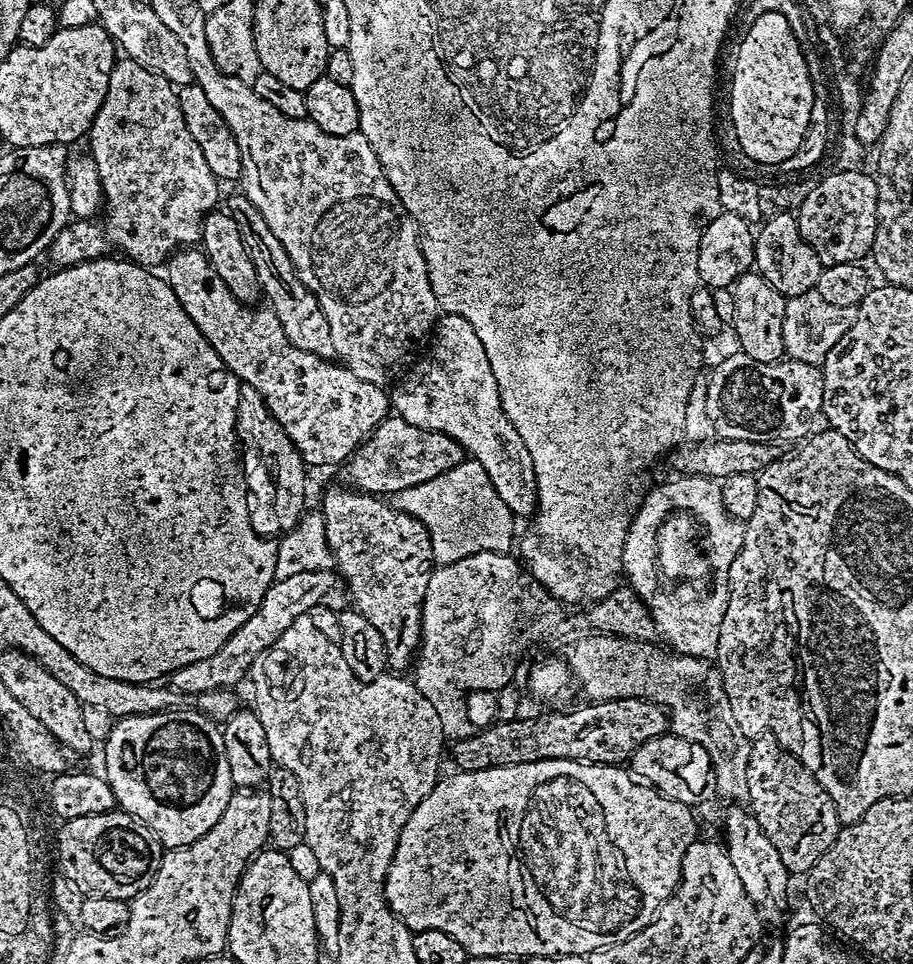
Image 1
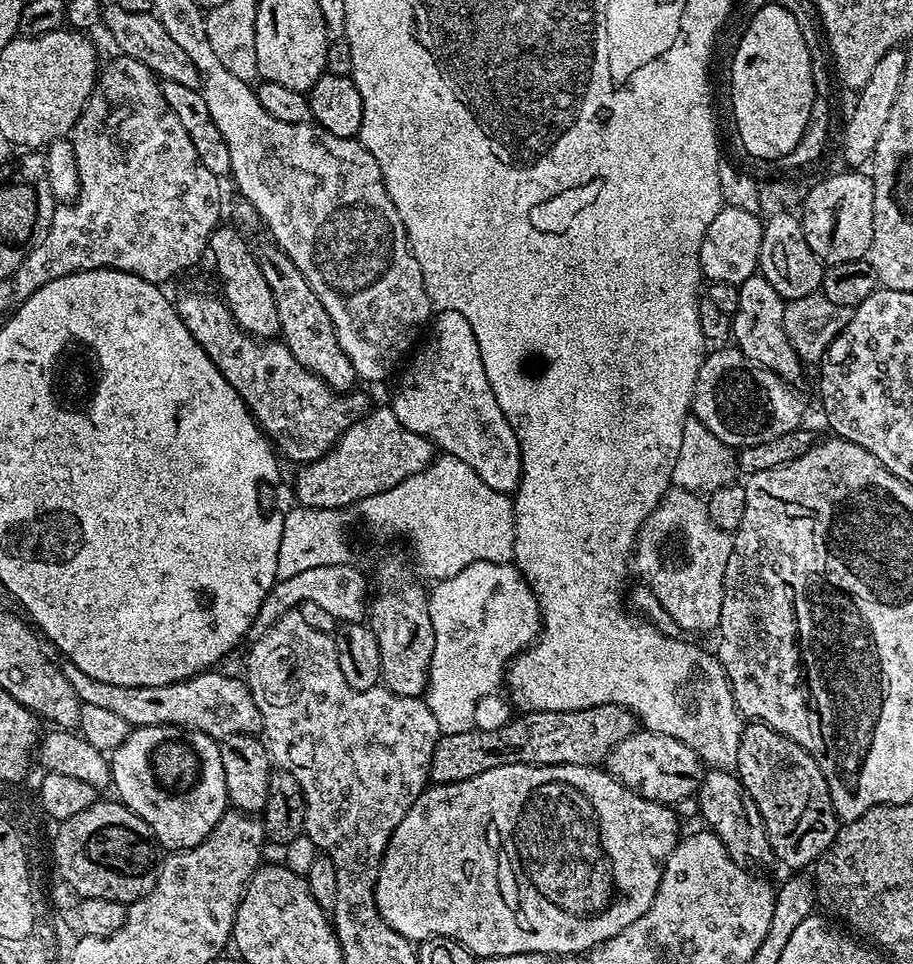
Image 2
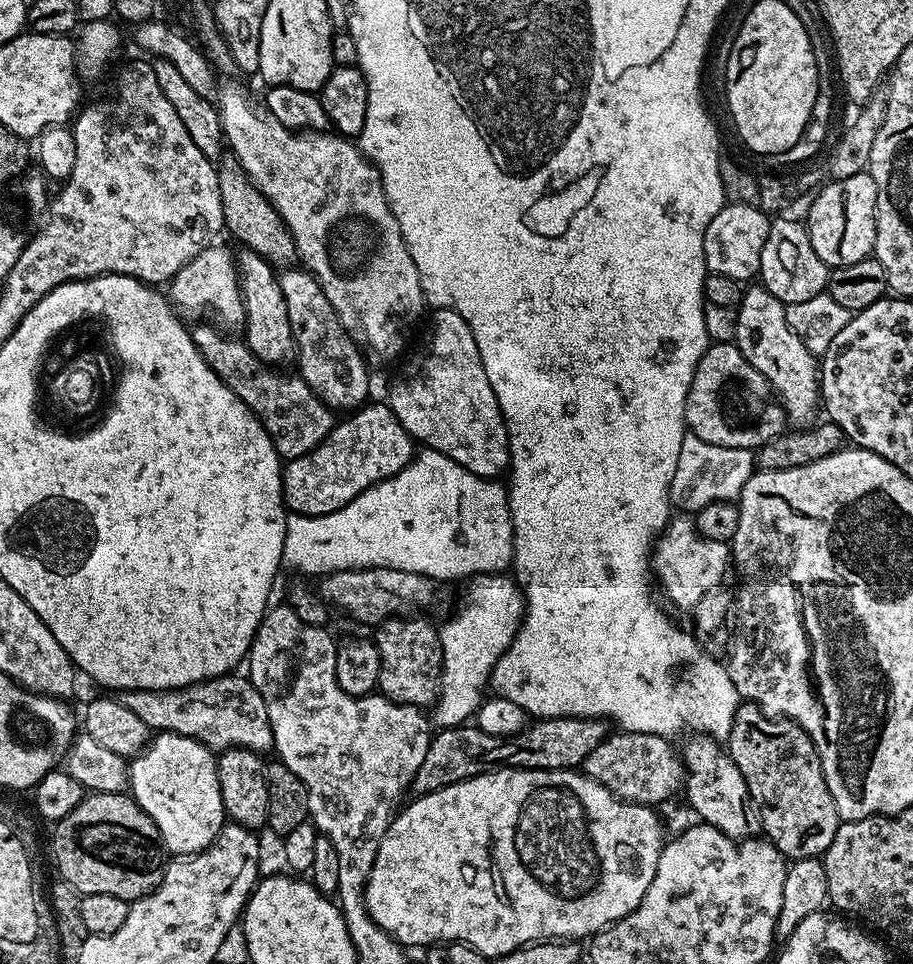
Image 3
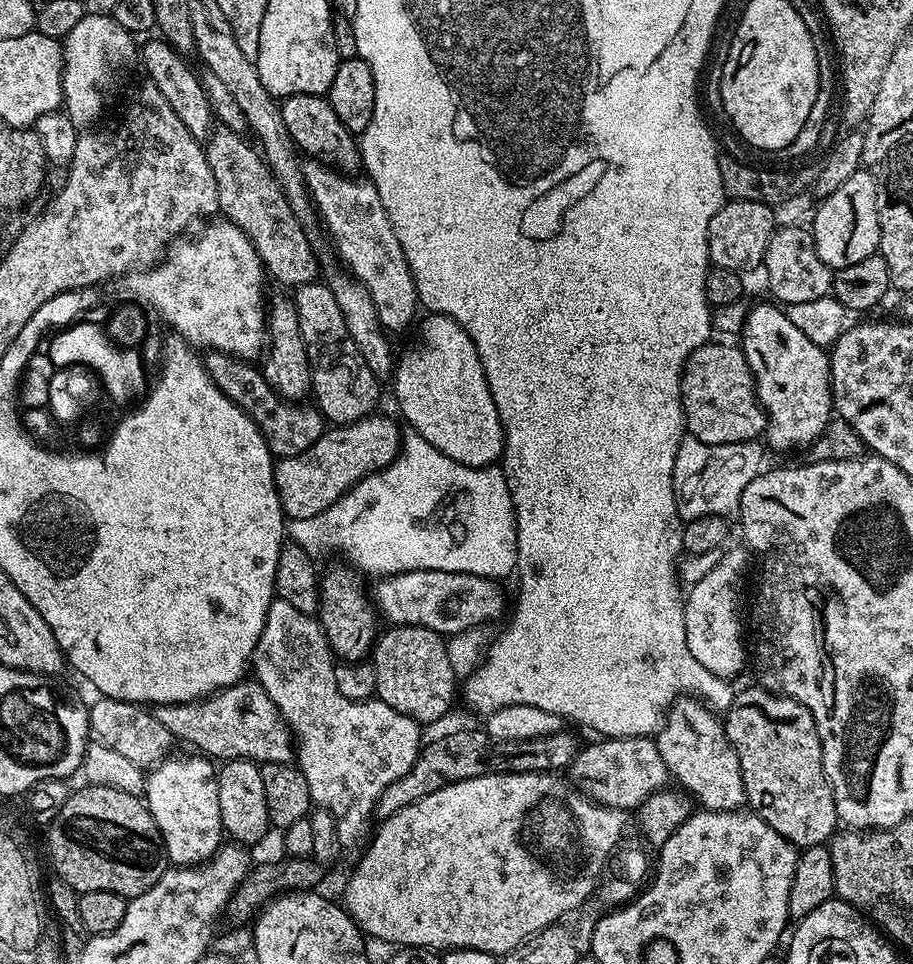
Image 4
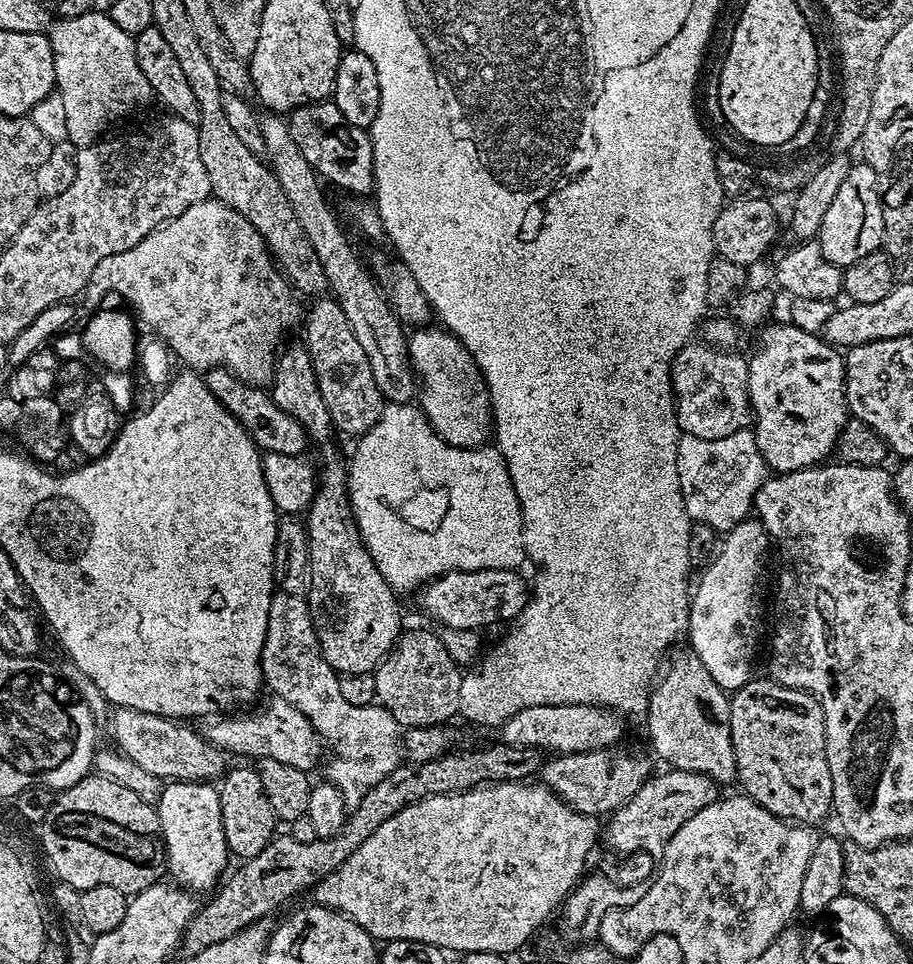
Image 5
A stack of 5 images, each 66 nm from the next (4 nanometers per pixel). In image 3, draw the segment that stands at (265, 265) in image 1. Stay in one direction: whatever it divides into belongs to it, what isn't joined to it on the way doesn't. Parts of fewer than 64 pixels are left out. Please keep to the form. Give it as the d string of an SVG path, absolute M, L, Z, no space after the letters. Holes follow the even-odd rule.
M292 266L281 271L278 279L282 298L286 298L286 310L290 314L290 330L296 343L295 359L300 360L298 375L329 408L359 409L369 399L368 368L364 365L365 353L342 326L334 306L330 306L330 298L326 298L322 286L312 277L311 272Z

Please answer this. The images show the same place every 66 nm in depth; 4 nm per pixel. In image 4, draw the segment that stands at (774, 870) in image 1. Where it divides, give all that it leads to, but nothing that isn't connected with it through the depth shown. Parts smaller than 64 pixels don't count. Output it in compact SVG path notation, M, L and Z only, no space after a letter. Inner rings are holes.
M696 698L677 700L668 709L666 719L654 739L658 754L662 754L662 762L666 762L669 777L677 780L681 784L677 785L694 797L701 809L735 812L745 807L742 766L738 762L738 754L726 734L723 719L707 704Z

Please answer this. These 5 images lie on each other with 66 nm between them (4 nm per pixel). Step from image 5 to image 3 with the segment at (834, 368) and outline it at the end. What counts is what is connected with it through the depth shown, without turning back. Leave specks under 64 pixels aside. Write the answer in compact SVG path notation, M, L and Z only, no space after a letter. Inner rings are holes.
M748 286L744 288L744 297L736 308L736 314L736 347L746 362L750 362L750 366L754 366L754 370L766 378L776 399L784 407L785 417L791 423L793 420L793 425L807 425L821 403L818 360L810 350L806 350L802 338L790 330L786 322L786 306L774 298L770 290L762 286Z

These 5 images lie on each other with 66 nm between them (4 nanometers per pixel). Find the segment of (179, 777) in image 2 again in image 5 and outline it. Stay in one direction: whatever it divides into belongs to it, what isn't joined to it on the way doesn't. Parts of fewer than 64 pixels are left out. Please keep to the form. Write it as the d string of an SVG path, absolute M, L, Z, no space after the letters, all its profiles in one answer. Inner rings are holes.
M168 782L163 785L155 810L160 816L166 868L170 876L172 872L171 879L193 894L211 893L221 883L224 867L230 861L226 834L222 830L219 791L208 782Z

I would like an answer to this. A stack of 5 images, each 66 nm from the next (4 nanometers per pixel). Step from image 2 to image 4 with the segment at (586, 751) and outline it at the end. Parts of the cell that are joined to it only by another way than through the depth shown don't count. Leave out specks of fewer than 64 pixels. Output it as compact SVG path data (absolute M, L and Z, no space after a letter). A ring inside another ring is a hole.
M480 730L480 732L448 732L445 736L438 737L429 748L427 745L421 751L420 757L414 762L414 766L410 766L410 770L406 770L406 774L402 774L402 778L398 778L398 782L392 782L390 786L386 786L386 790L382 790L382 798L378 798L376 803L375 819L380 822L386 821L394 814L398 814L398 810L426 798L426 794L434 794L434 790L442 790L454 782L488 776L491 772L559 773L561 770L567 769L568 765L580 752L581 747L581 741L576 741L567 730L561 730L542 738L501 740L499 742L493 740L484 730Z

